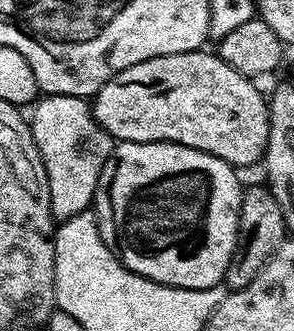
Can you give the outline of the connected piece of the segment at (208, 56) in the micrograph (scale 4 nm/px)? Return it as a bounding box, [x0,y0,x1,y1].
[92,51,270,167]

